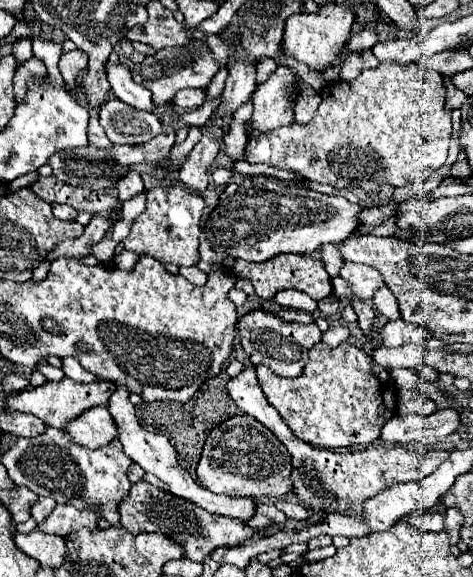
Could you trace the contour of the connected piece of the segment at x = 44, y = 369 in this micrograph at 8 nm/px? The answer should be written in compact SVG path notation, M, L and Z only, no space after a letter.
M41 362L41 364L37 366L37 370L39 370L47 380L53 380L53 382L57 382L57 380L61 380L61 378L65 376L61 368L53 368L53 366L47 364L47 362Z

